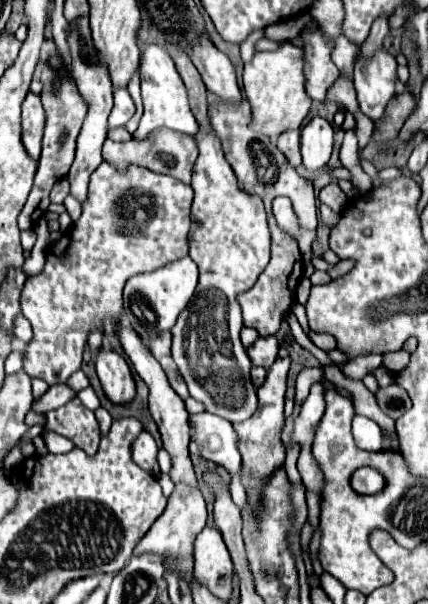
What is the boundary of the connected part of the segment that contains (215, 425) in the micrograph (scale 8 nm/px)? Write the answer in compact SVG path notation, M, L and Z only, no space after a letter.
M198 413L188 417L190 421L190 433L192 439L198 443L200 457L206 461L214 461L216 465L222 465L230 473L230 493L238 507L246 505L244 487L240 483L242 473L242 459L238 453L238 435L234 433L234 427L230 421L212 415L212 413Z

